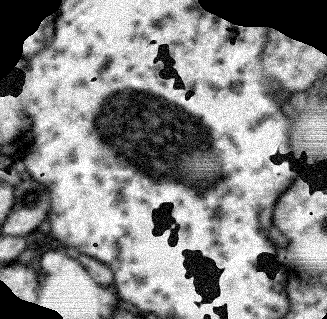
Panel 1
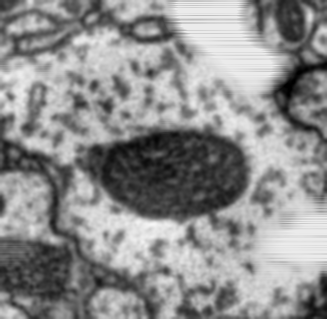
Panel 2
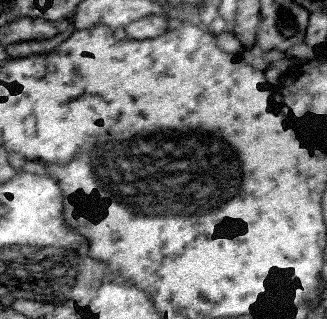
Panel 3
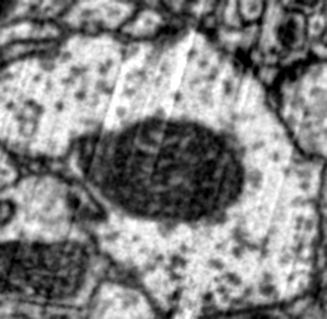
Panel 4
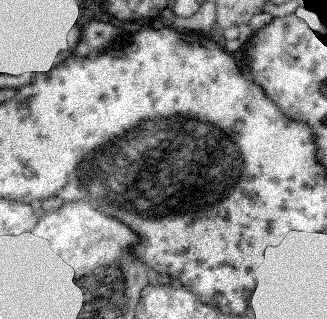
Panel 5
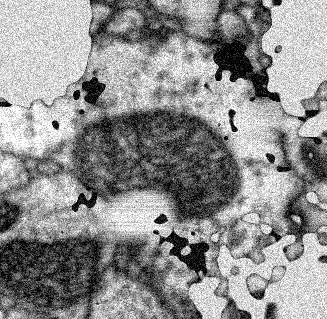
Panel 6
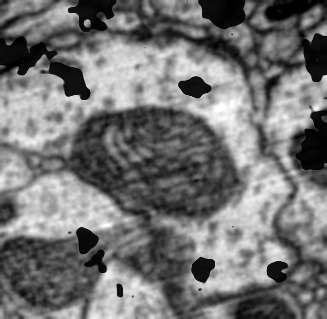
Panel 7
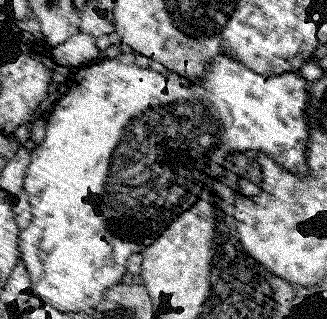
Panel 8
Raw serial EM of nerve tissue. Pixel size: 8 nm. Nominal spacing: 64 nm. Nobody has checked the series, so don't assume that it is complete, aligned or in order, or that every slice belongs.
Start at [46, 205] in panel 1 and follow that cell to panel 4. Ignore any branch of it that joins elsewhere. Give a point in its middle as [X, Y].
[252, 0]

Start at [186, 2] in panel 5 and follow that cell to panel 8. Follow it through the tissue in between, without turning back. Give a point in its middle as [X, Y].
[78, 49]

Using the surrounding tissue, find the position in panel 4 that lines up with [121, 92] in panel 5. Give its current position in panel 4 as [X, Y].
[144, 82]

